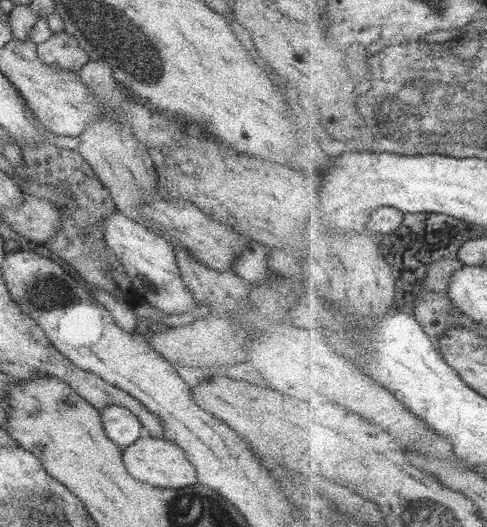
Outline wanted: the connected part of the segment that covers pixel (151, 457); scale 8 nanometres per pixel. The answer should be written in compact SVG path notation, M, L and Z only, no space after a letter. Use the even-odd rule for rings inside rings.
M150 435L142 436L128 447L121 450L121 459L126 472L139 482L161 489L185 489L197 483L197 474L192 465L186 461L184 452L171 441L155 438Z

